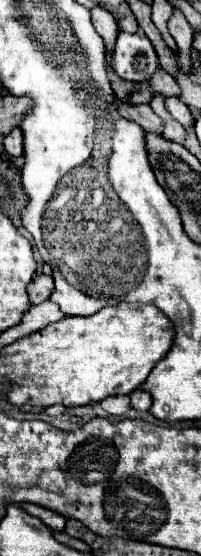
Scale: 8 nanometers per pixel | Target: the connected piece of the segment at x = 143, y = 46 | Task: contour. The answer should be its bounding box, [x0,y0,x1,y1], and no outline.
[113,33,157,79]

